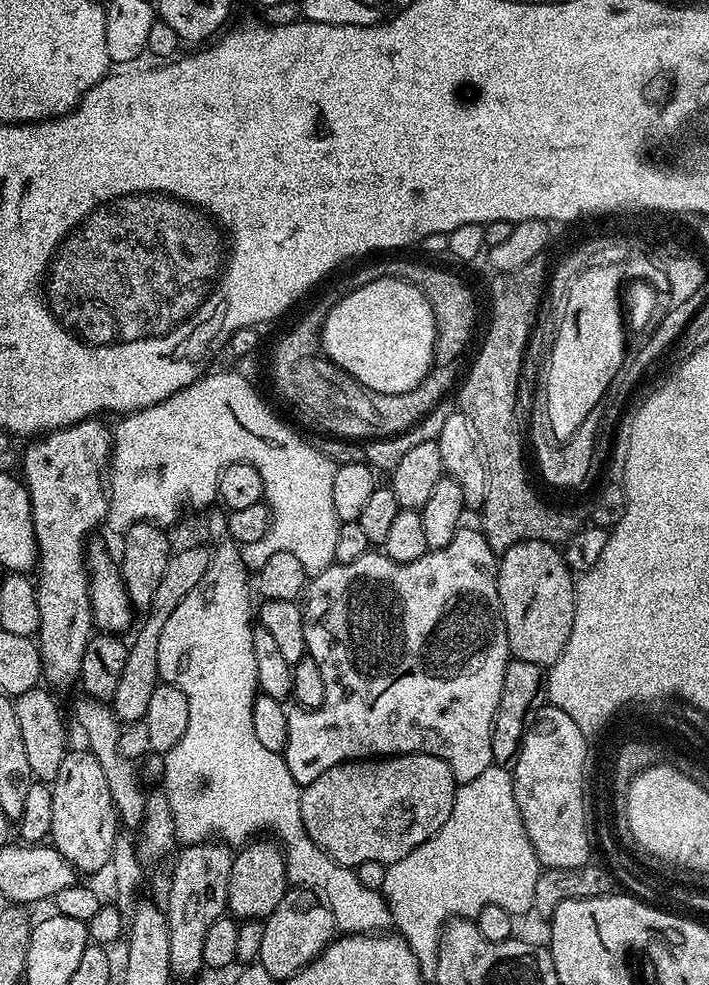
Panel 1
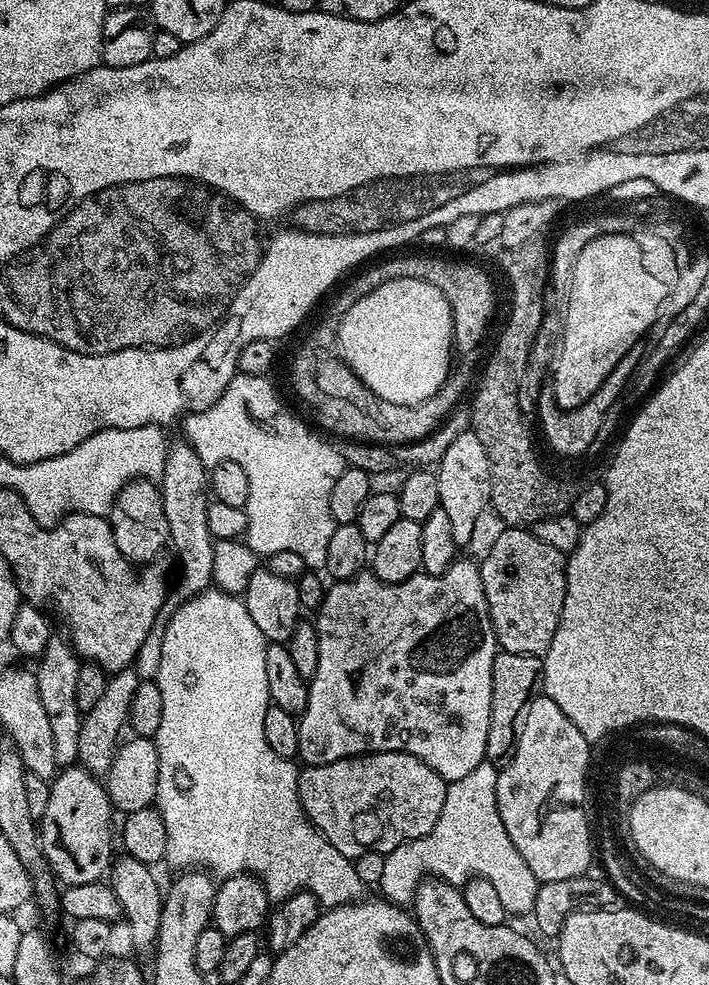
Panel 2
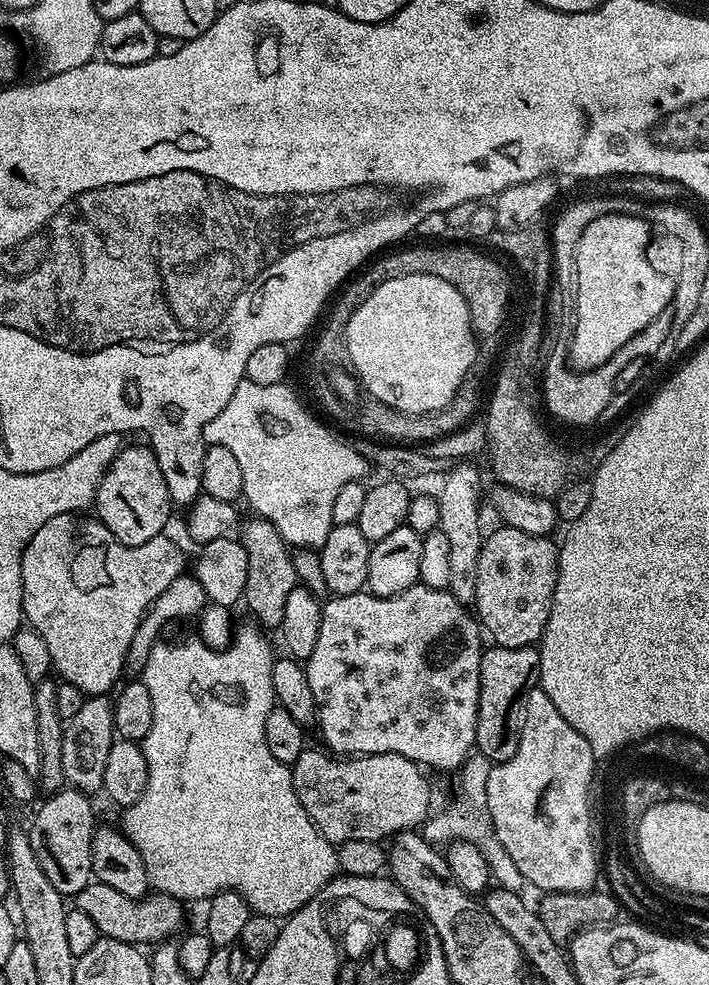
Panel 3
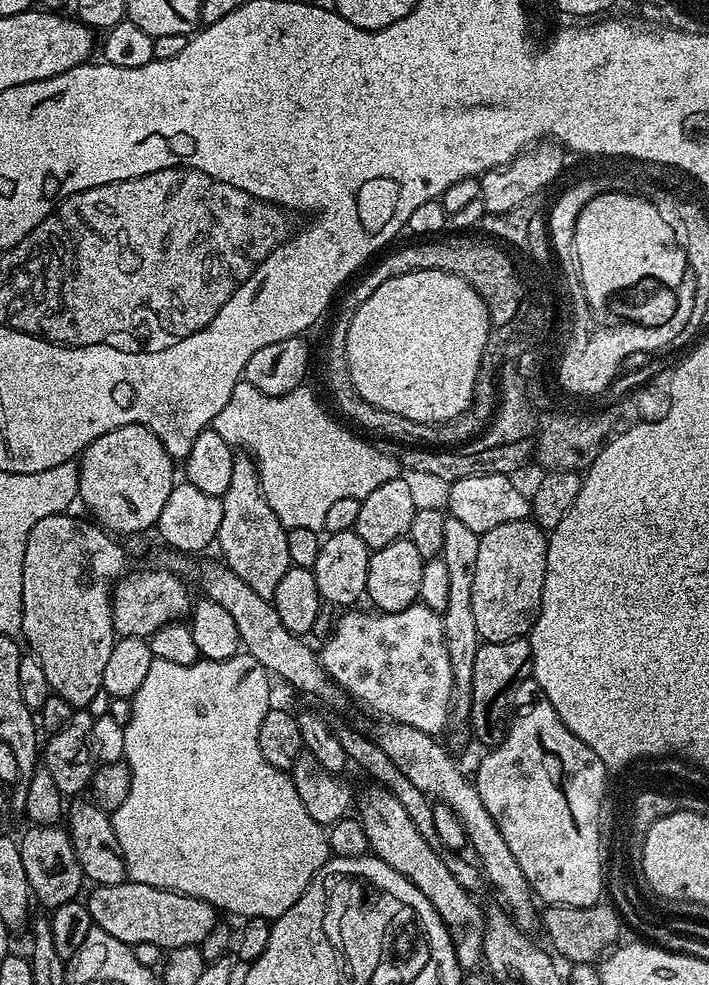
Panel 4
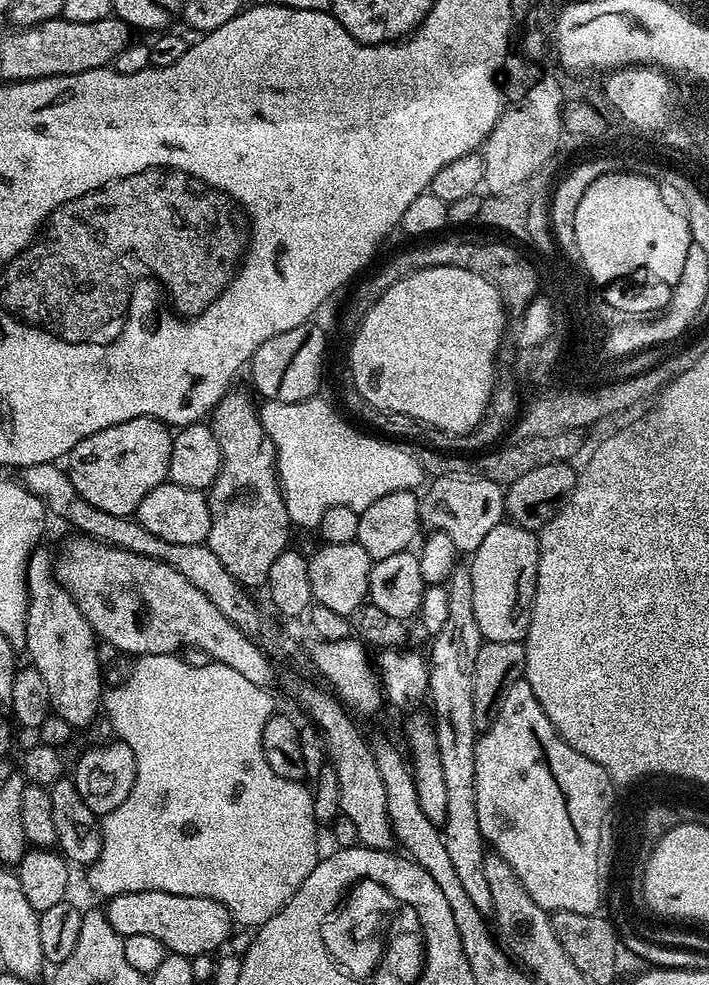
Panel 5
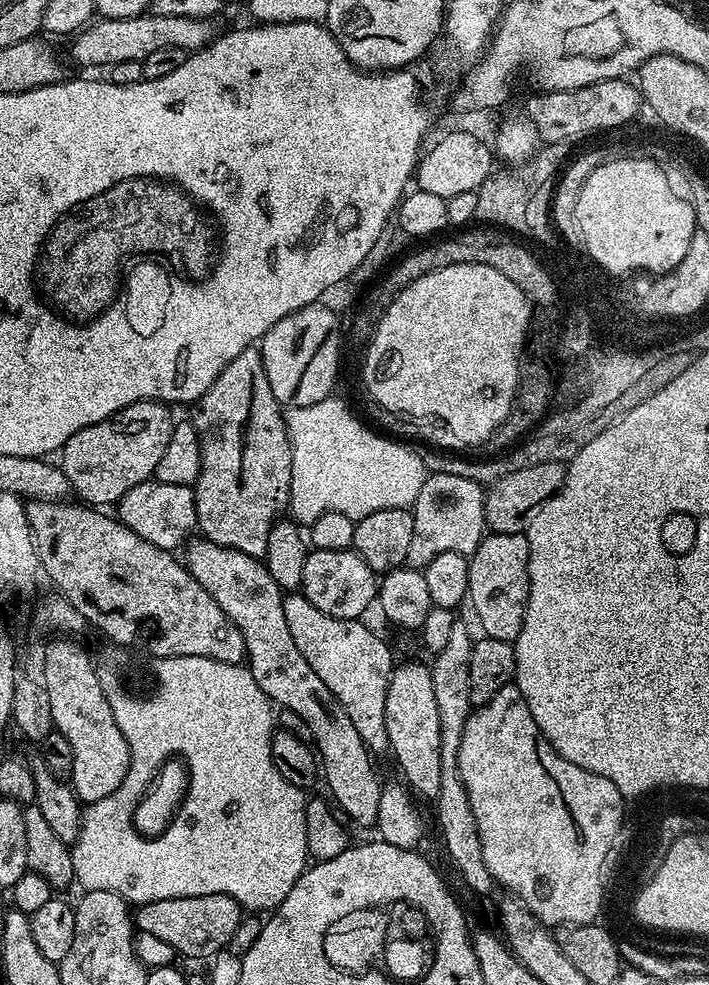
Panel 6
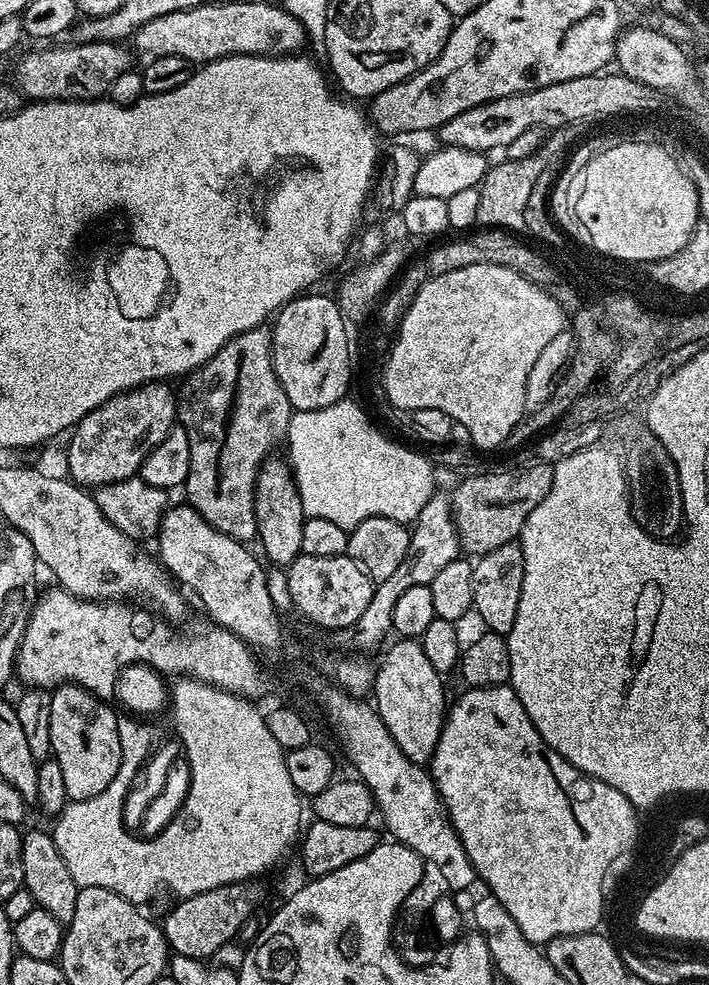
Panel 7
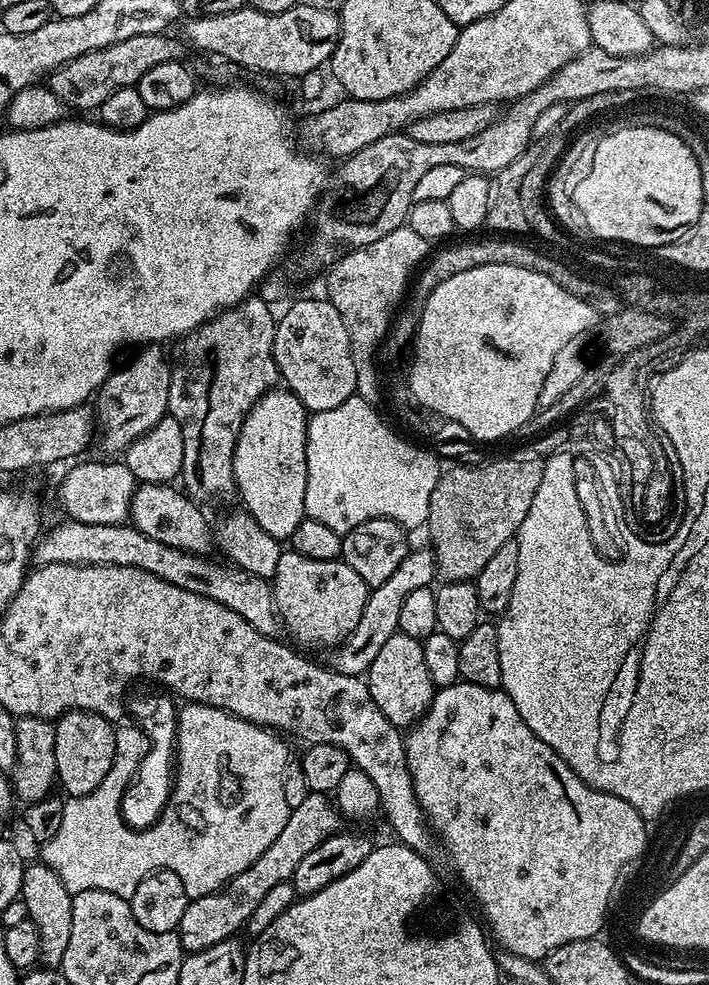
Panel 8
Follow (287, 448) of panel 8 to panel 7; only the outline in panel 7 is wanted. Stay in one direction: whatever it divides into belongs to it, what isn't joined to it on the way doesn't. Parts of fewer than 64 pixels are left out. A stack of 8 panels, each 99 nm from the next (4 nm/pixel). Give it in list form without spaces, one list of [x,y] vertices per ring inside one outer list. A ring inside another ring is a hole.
[[[269,458],[260,465],[260,470],[256,473],[254,514],[258,544],[264,547],[263,559],[269,565],[287,569],[294,558],[302,554],[302,526],[306,519],[302,510],[302,498],[298,494],[298,486],[287,459]]]

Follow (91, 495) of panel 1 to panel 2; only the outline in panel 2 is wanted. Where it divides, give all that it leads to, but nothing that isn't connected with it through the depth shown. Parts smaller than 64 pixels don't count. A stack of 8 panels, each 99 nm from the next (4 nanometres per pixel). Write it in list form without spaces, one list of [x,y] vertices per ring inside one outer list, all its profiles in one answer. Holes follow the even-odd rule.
[[[53,634],[50,642],[46,642],[46,650],[34,665],[38,695],[42,698],[42,707],[46,710],[47,721],[50,722],[50,735],[54,738],[54,762],[57,766],[72,766],[77,763],[78,730],[82,713],[78,710],[74,690],[78,687],[78,670],[81,663],[71,643],[63,635]]]

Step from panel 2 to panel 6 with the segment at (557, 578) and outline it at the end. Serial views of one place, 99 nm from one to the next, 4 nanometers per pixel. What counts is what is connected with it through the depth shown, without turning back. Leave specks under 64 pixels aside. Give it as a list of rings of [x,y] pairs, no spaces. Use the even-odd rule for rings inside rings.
[[[524,532],[485,535],[472,555],[468,556],[467,603],[490,640],[514,642],[522,630],[522,622],[530,594],[530,546]]]

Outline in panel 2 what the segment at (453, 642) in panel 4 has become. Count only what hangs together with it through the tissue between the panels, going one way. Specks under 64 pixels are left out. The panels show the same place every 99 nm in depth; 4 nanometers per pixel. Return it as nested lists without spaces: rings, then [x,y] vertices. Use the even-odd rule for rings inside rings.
[[[471,430],[459,432],[454,442],[446,446],[446,454],[442,454],[435,473],[440,508],[446,510],[450,518],[450,531],[454,534],[454,542],[457,546],[464,546],[471,542],[472,535],[480,524],[480,515],[489,511],[492,499],[490,458],[486,458],[486,446],[478,442],[478,434]]]

